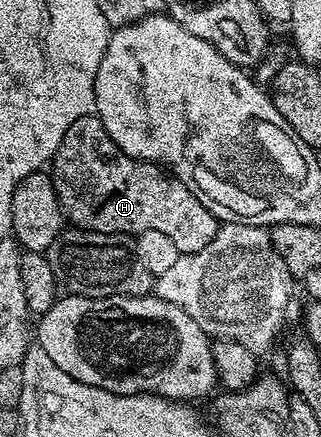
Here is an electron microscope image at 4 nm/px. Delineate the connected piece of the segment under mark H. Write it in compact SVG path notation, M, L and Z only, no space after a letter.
M96 115L75 119L75 123L67 127L67 135L63 135L63 143L59 143L51 162L51 176L62 214L70 226L79 229L130 235L143 231L163 231L163 235L167 235L183 254L203 251L203 247L215 239L219 228L216 215L207 211L207 207L195 199L195 195L178 177L170 175L162 166L154 165L151 161L138 161L124 153L113 142L111 135L107 135L100 117Z

